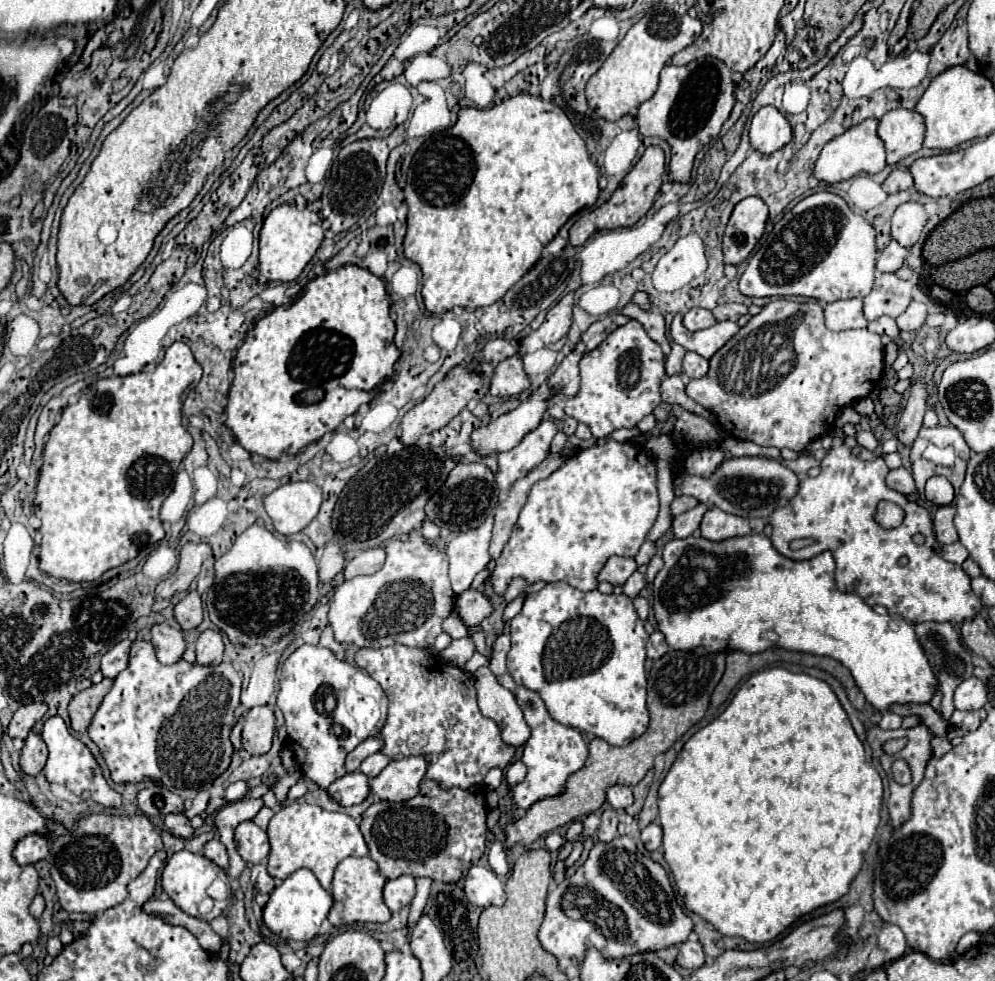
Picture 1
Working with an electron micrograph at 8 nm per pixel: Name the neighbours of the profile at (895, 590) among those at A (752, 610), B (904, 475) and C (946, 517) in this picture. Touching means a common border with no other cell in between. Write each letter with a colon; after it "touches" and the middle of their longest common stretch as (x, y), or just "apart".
A: touches (833, 571)
B: touches (891, 487)
C: touches (933, 529)

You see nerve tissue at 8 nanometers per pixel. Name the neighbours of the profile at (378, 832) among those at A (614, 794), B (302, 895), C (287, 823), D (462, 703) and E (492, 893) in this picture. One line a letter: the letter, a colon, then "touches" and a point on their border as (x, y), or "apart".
A: apart
B: apart
C: touches (360, 828)
D: touches (451, 787)
E: touches (469, 869)

